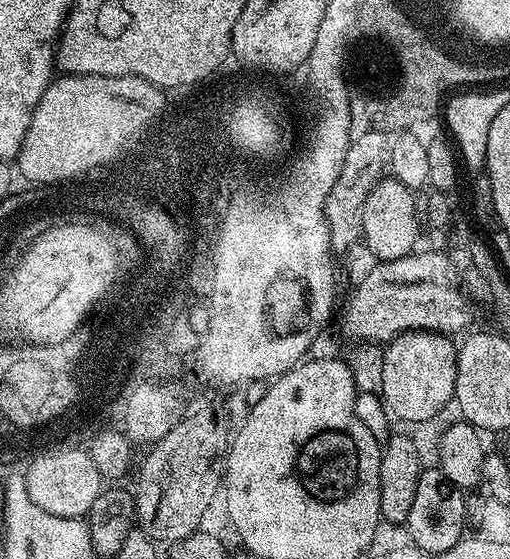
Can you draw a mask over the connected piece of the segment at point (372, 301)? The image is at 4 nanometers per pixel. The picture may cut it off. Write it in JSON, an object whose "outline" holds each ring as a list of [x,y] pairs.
{"outline":[[[449,256],[442,260],[442,283],[440,285],[418,285],[418,287],[396,287],[386,283],[384,271],[392,267],[379,267],[368,281],[357,282],[342,309],[342,333],[350,341],[358,343],[389,343],[402,333],[423,329],[426,333],[443,335],[461,334],[471,328],[474,313],[470,310],[471,298],[462,294],[458,286],[459,274],[454,274],[454,261]]]}

